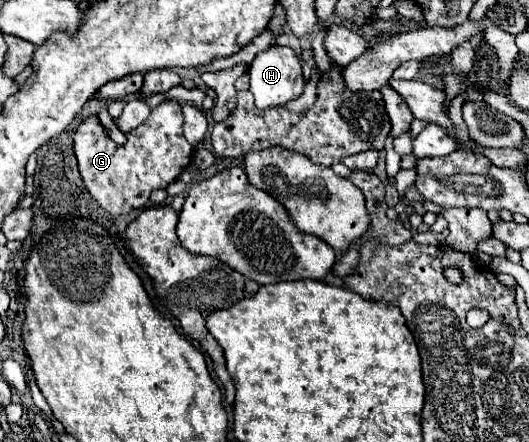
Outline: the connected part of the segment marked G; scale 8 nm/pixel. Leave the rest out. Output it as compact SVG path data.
M163 101L157 105L149 119L131 129L121 149L109 135L97 116L85 117L73 135L73 151L77 157L79 173L89 195L111 215L123 215L147 205L151 191L167 189L191 163L193 147L183 137L183 113L177 101Z

